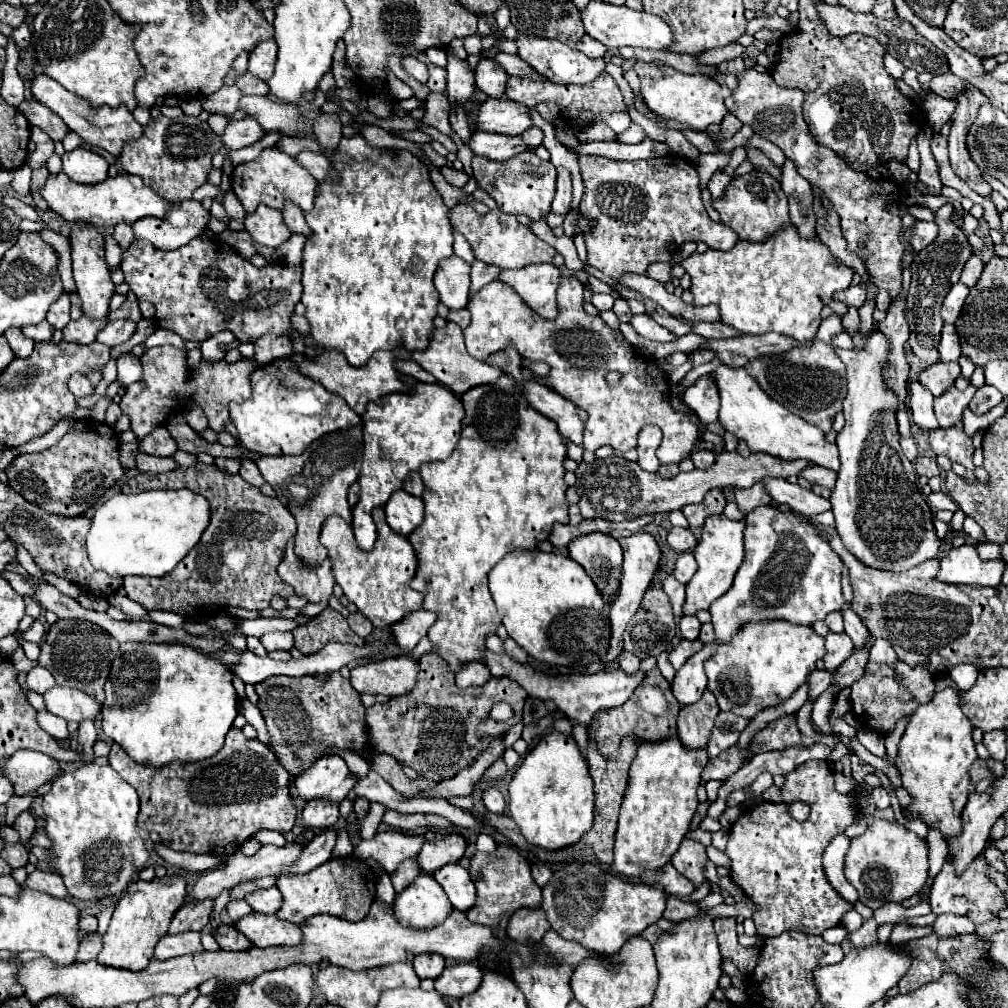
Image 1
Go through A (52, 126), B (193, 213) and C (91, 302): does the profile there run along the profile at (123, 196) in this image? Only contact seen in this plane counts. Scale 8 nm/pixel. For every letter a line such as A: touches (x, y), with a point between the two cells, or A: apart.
A: apart
B: touches (154, 216)
C: touches (86, 225)

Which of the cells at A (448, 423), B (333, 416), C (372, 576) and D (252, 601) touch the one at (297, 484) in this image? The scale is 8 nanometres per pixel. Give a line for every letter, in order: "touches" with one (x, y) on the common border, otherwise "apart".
A: touches (362, 453)
B: touches (311, 442)
C: touches (322, 529)
D: touches (290, 514)

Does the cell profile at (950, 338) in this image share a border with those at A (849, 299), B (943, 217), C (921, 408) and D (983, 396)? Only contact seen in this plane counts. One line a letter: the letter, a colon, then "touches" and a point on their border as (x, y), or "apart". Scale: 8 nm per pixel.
A: apart
B: touches (938, 342)
C: apart
D: apart

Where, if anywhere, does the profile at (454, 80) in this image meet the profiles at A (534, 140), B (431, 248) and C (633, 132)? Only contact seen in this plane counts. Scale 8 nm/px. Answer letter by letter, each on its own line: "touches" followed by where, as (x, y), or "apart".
A: apart
B: apart
C: apart

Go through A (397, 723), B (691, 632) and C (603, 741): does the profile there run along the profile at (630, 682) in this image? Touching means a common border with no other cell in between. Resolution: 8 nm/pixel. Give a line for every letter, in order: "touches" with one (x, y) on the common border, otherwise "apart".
A: touches (513, 680)
B: apart
C: touches (619, 704)

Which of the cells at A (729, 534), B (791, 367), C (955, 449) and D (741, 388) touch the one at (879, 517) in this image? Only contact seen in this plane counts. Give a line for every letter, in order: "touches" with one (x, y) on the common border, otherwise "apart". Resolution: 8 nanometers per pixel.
A: apart
B: touches (845, 375)
C: apart
D: touches (838, 457)

